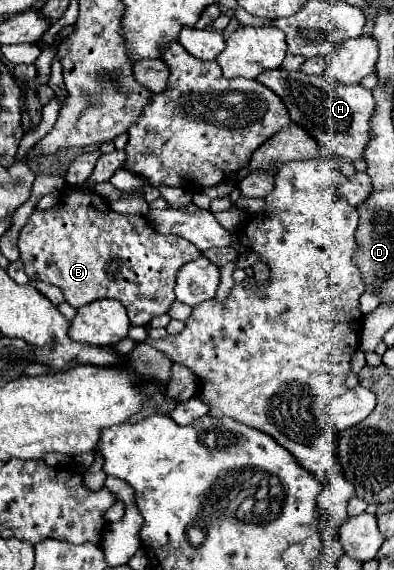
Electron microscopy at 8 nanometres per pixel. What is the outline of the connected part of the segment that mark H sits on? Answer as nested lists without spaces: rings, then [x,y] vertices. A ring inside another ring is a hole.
[[[282,68],[262,72],[256,80],[284,100],[292,122],[304,126],[320,146],[352,162],[364,158],[364,148],[370,142],[370,118],[376,110],[370,90],[362,88],[360,84],[332,84],[326,76],[306,76],[302,72],[286,72]]]

